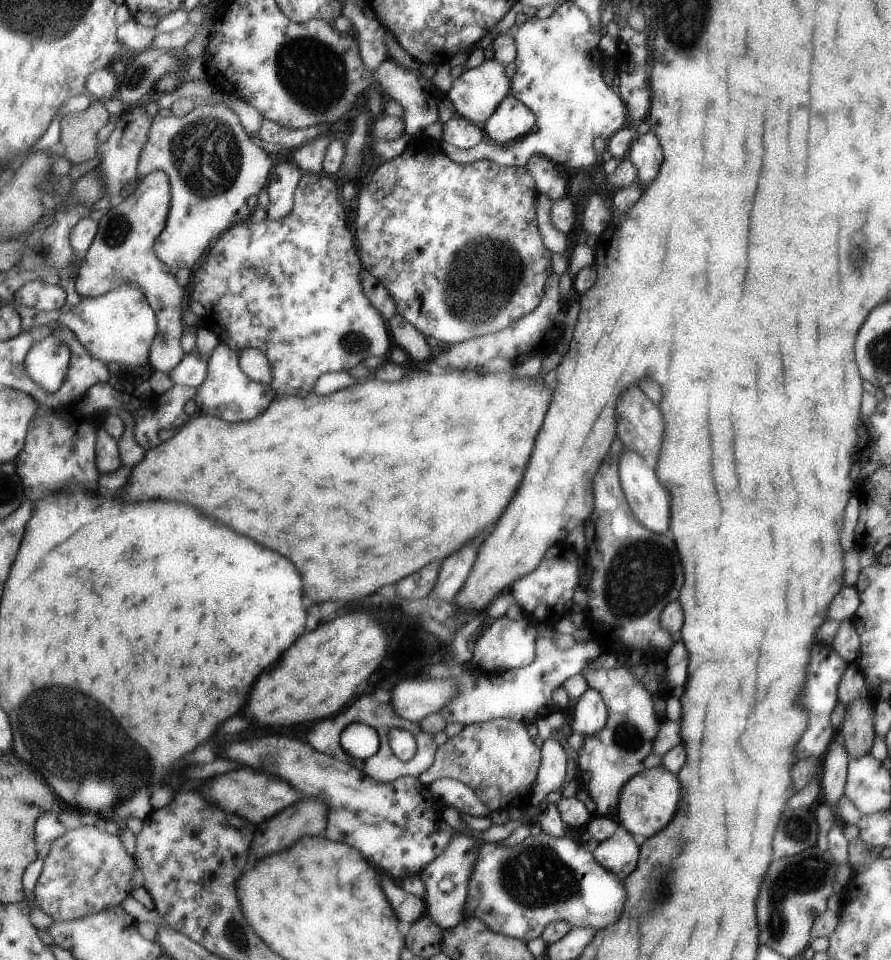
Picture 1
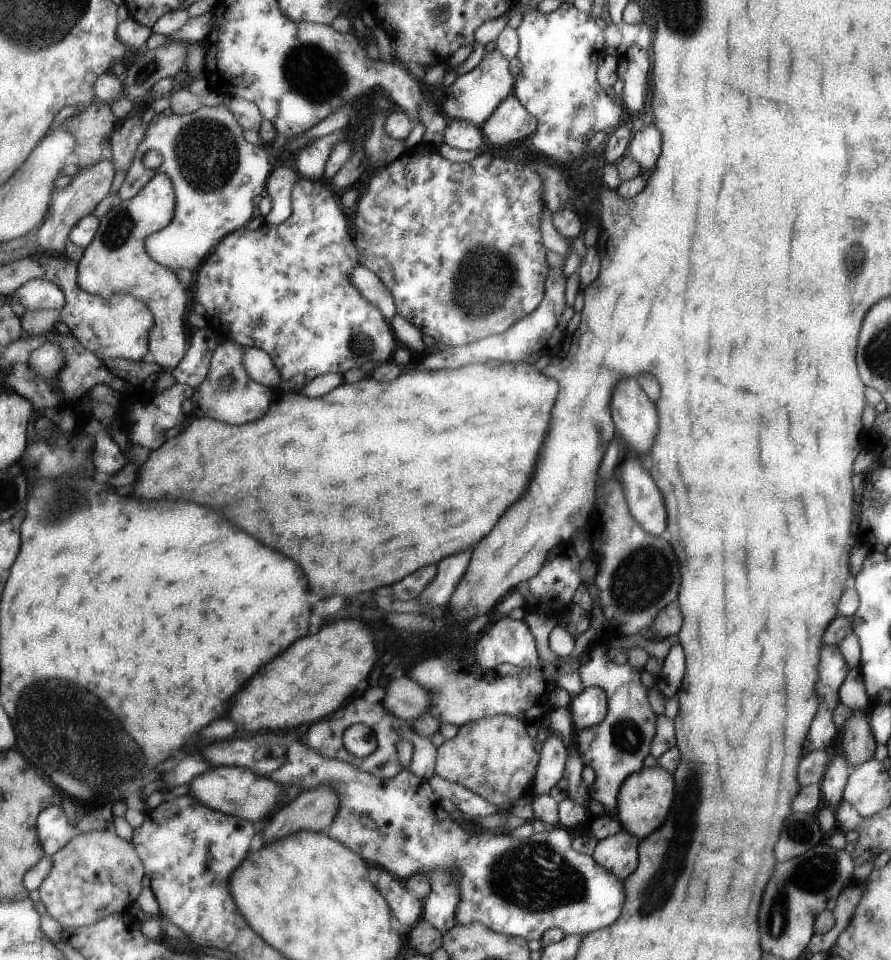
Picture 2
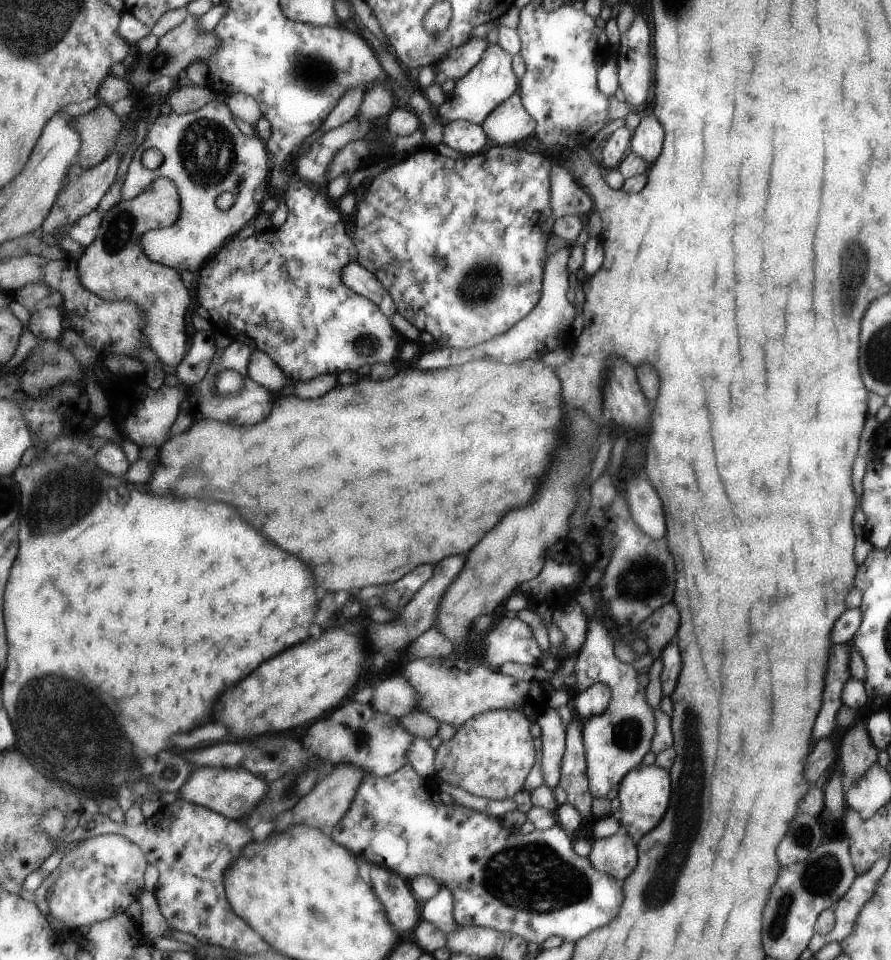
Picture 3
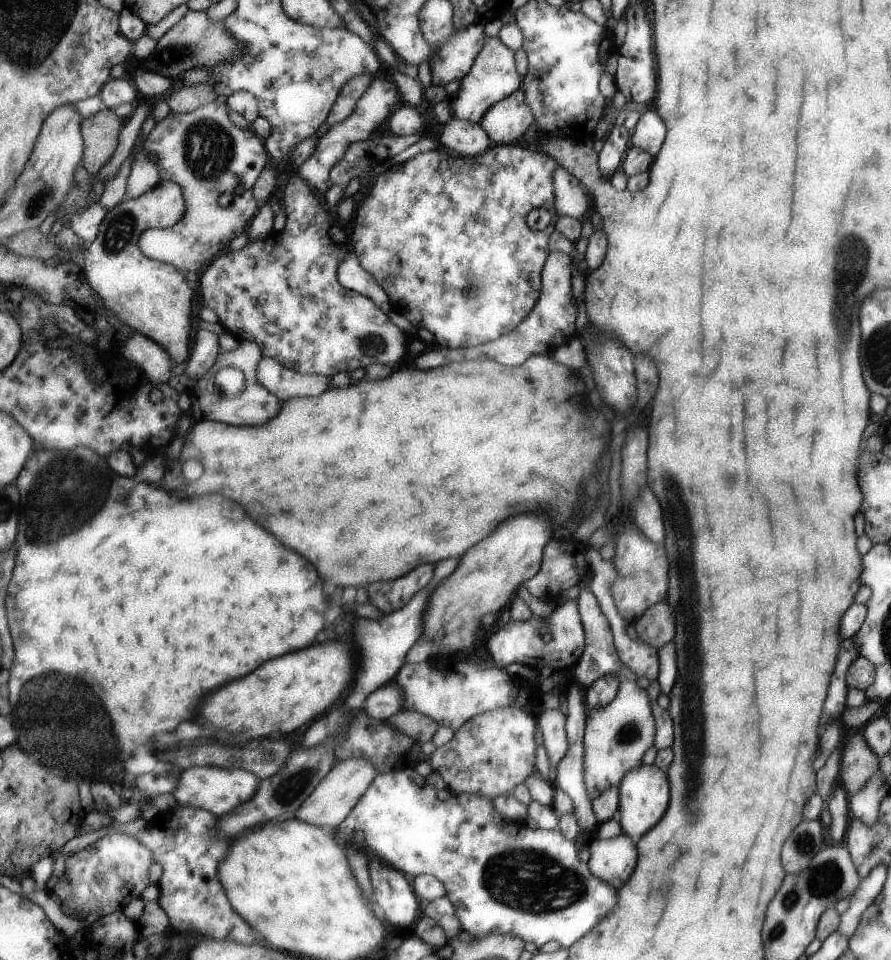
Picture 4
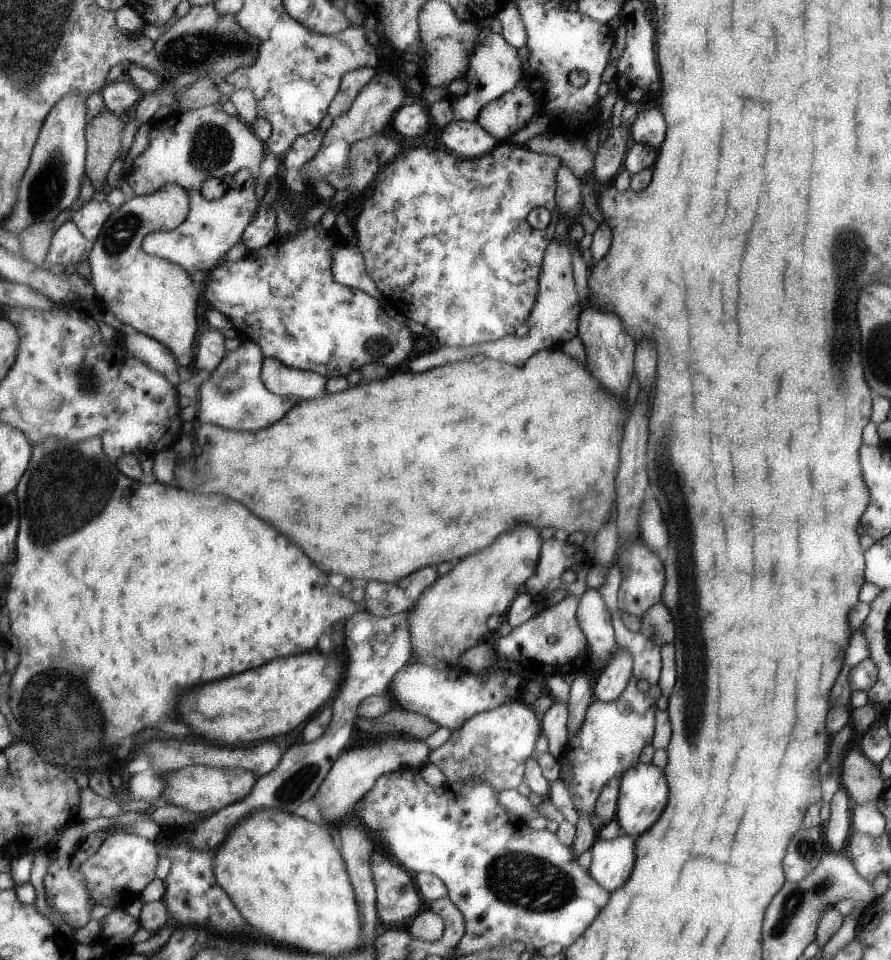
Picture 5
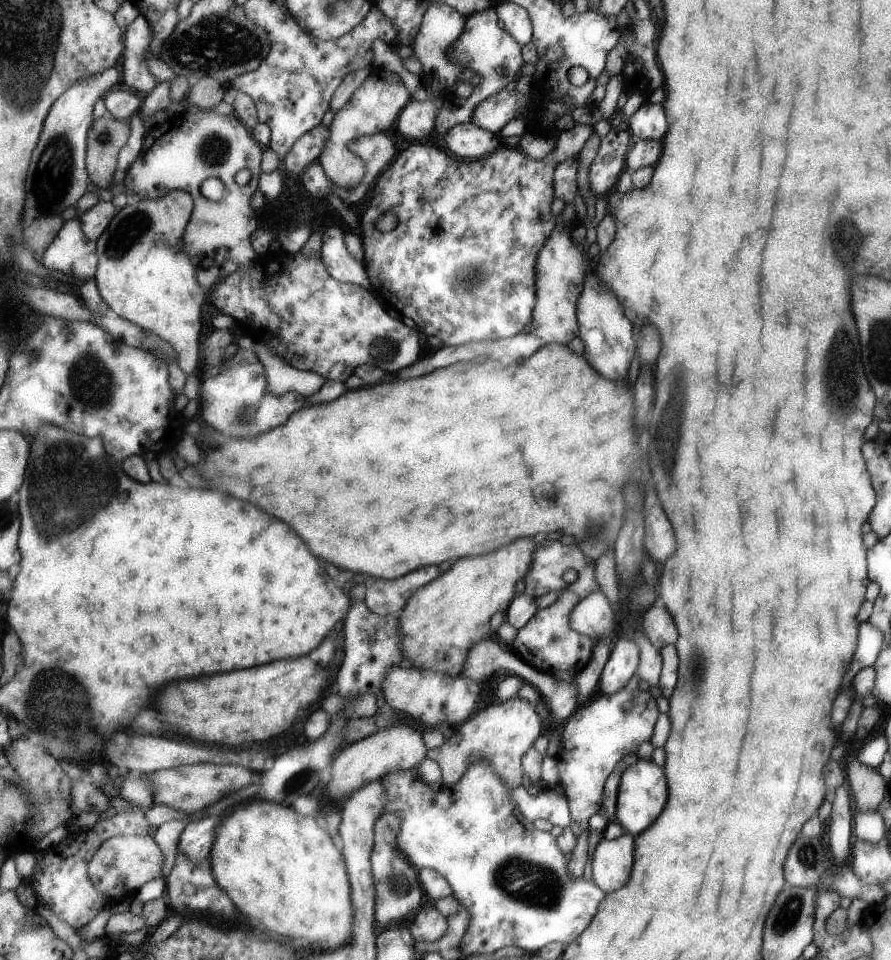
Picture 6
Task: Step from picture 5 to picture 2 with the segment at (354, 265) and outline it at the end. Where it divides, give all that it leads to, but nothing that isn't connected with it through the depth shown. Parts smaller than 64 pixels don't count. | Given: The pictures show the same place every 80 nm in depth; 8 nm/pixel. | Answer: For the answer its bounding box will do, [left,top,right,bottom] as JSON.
[352,266,398,322]

